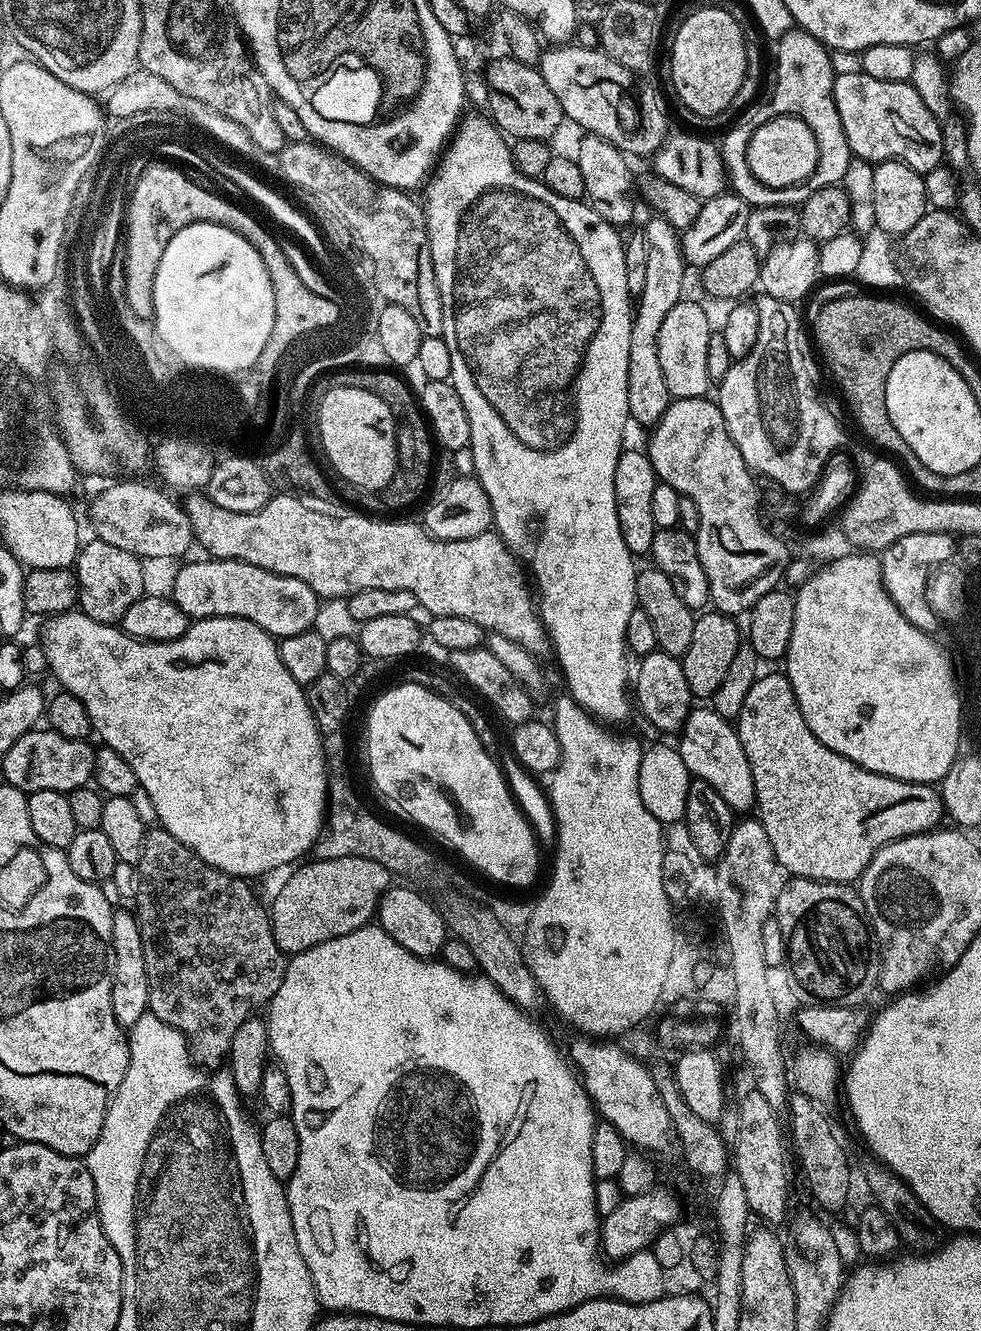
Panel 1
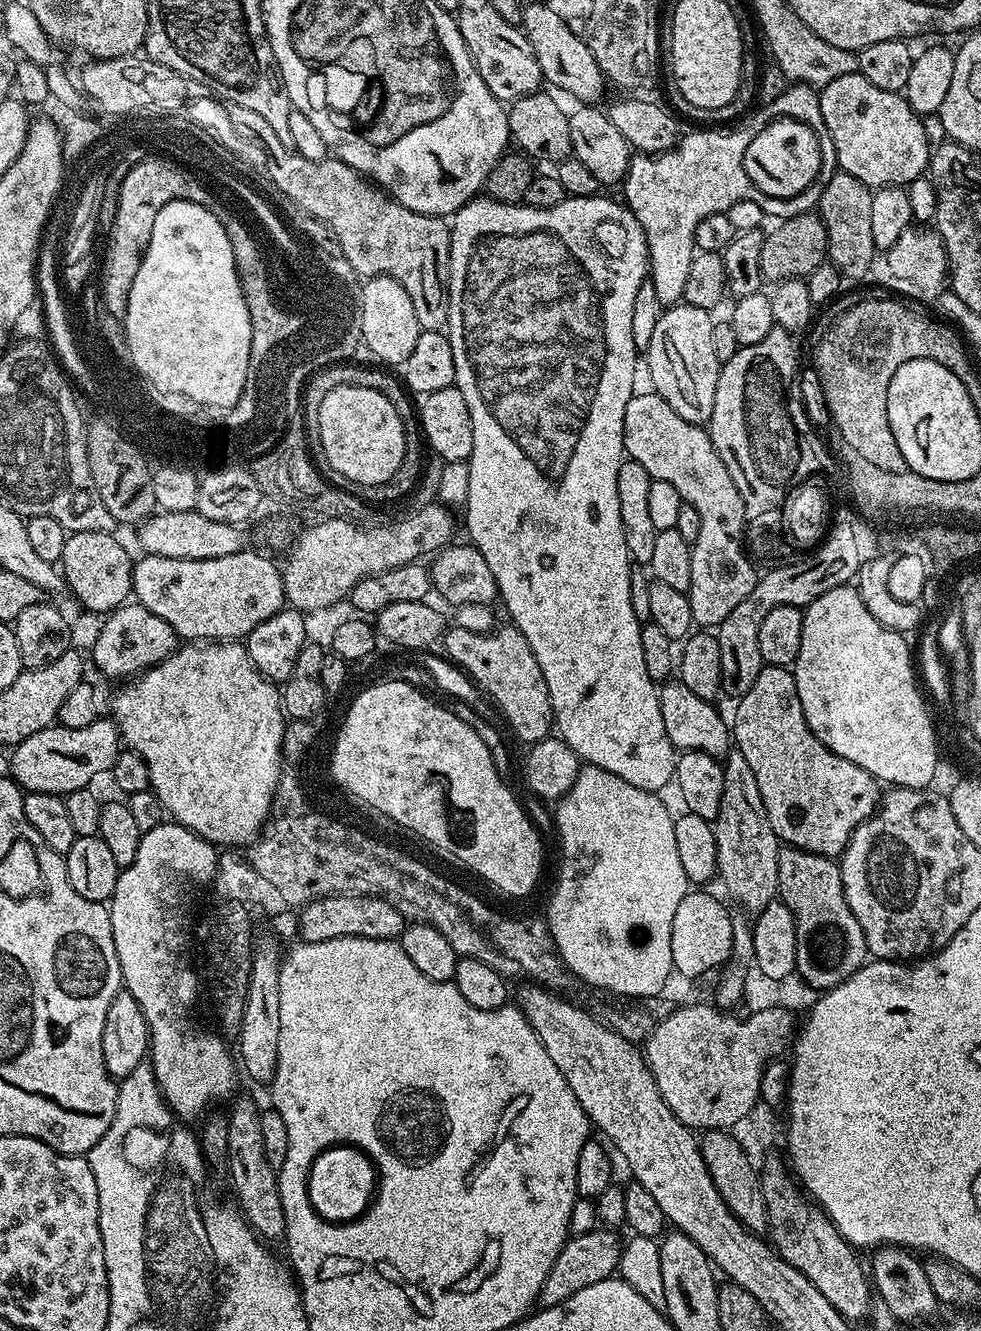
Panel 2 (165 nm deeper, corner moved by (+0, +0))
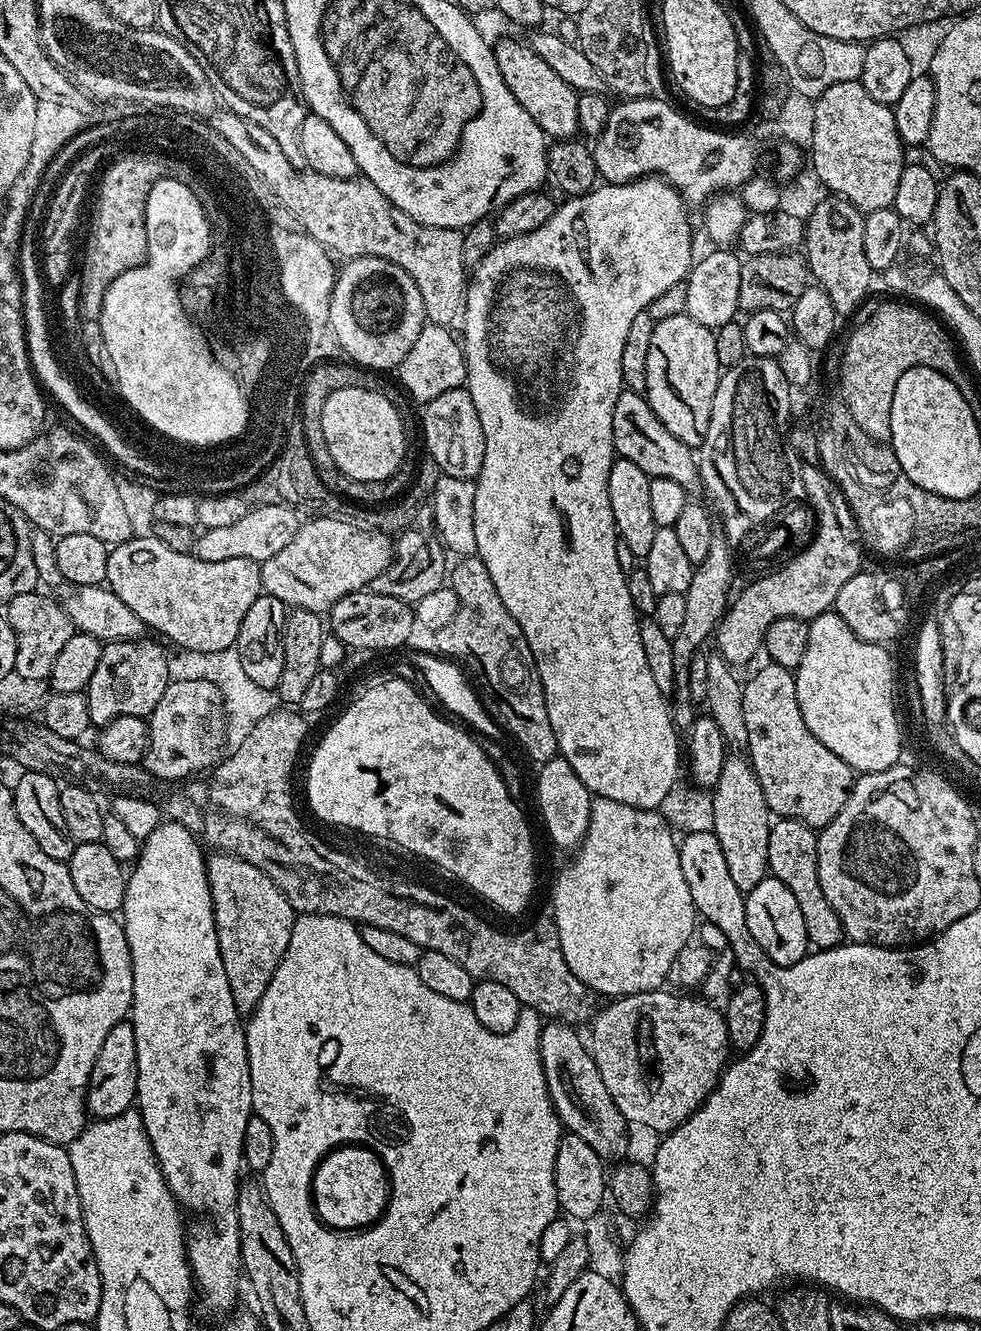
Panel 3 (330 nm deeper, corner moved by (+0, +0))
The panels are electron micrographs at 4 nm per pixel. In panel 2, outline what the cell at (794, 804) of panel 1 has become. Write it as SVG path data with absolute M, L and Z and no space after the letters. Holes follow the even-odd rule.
M761 667L758 678L754 678L754 686L739 697L737 704L740 705L736 708L736 717L731 717L730 732L735 747L746 756L757 775L759 793L774 834L789 848L839 857L856 827L871 818L878 807L882 788L876 777L862 770L862 766L834 754L808 729L806 714L802 714L802 702L798 698L796 678L788 668Z

